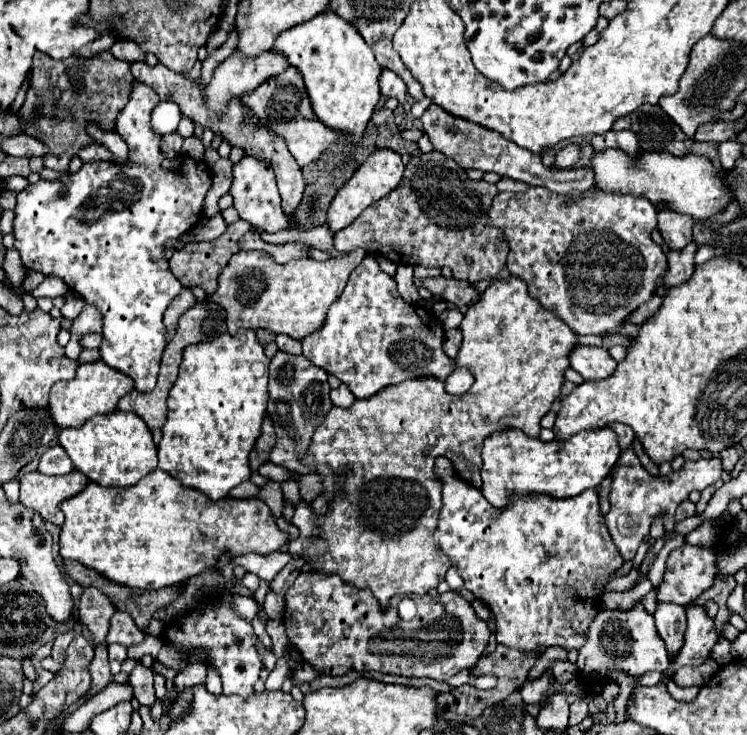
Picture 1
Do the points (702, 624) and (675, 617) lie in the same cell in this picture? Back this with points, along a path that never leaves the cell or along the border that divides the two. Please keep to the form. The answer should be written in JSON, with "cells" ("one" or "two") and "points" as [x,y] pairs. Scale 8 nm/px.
{"cells":"two","points":[[675,658],[676,655],[681,651],[682,645],[685,641],[685,634],[687,631],[687,607]]}

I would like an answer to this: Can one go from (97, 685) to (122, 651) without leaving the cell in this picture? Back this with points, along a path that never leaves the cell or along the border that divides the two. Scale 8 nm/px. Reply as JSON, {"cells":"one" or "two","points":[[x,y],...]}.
{"cells":"two","points":[[107,646],[110,669],[114,675]]}

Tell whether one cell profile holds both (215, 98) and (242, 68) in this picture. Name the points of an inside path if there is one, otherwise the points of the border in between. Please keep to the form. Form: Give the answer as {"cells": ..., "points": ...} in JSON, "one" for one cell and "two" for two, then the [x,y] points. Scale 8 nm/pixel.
{"cells":"one","points":[[224,77]]}

